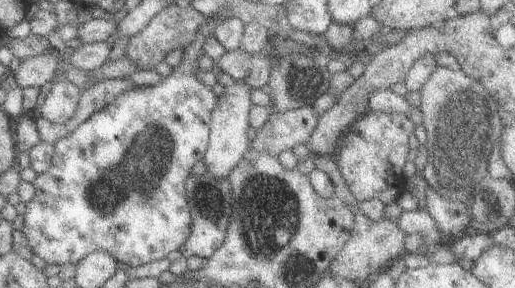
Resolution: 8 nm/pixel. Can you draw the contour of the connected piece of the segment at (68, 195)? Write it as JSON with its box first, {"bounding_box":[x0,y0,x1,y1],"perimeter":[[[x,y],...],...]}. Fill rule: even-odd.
{"bounding_box":[20,17,228,267],"perimeter":[[[208,17],[196,31],[194,41],[182,48],[179,64],[166,77],[148,86],[135,86],[120,93],[102,109],[91,113],[68,135],[53,143],[50,167],[32,181],[34,197],[26,202],[20,229],[28,247],[46,264],[75,263],[94,250],[102,250],[127,267],[152,263],[177,250],[190,235],[190,209],[184,180],[194,163],[203,159],[210,129],[210,110],[216,96],[196,77],[202,43],[228,17]]]}

